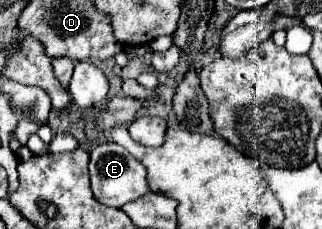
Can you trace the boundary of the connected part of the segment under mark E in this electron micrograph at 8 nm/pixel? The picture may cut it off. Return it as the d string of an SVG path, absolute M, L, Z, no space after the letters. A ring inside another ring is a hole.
M114 142L100 144L90 152L90 180L94 198L110 208L122 208L126 202L138 200L150 192L146 180L146 168L126 148Z

